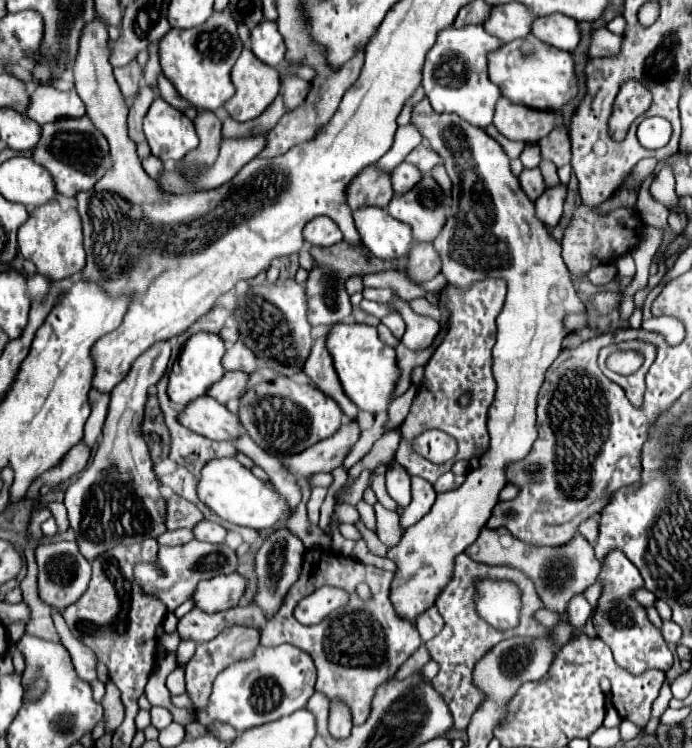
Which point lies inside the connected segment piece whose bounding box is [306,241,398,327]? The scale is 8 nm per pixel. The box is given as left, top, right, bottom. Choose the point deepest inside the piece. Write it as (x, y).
(328, 303)

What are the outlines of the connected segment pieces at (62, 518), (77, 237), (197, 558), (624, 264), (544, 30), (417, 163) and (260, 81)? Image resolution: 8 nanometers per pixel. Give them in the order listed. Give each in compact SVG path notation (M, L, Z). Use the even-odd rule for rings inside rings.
M50 501L50 503L48 503L48 509L52 511L52 515L54 515L54 519L56 519L56 525L58 525L58 533L66 531L66 529L68 529L66 507L64 507L62 503L58 503L58 501Z
M58 199L48 207L36 207L30 219L18 231L20 253L36 265L36 273L46 275L52 281L62 281L74 273L80 273L86 265L82 247L82 227L76 207L64 207Z
M190 541L184 545L168 547L162 545L158 549L158 557L154 561L136 563L134 565L134 579L136 583L156 599L160 599L168 611L174 611L186 599L190 599L196 591L196 585L204 579L212 579L220 573L234 573L236 571L236 555L228 545L212 545L202 541Z
M630 253L622 255L616 259L616 267L618 267L618 275L634 275L634 259Z
M560 13L548 17L536 17L536 31L532 33L540 37L540 41L550 43L552 47L562 51L574 51L582 37L578 21Z
M420 145L414 151L410 151L408 157L406 157L406 161L412 163L414 167L418 167L420 173L428 173L434 165L442 163L442 159L436 155L436 151L432 151L428 145L426 145L426 149L424 149L424 145Z
M248 47L242 49L232 67L232 83L236 87L236 95L224 107L236 121L256 119L274 101L280 89L278 71L260 63Z

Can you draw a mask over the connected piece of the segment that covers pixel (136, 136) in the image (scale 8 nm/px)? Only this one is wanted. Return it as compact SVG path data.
M140 85L138 93L134 95L134 99L130 101L130 113L128 113L128 129L130 129L130 137L132 141L140 143L144 141L144 133L142 133L142 119L148 111L148 107L152 105L152 101L156 99L156 91L148 85Z

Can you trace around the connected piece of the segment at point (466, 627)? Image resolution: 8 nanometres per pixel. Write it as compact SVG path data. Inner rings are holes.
M460 553L454 561L454 573L452 579L448 581L448 585L442 589L442 593L436 599L436 607L444 619L444 629L426 643L426 649L430 653L430 659L436 661L440 665L438 675L430 681L432 687L442 695L444 703L448 705L454 725L454 731L464 731L470 723L470 717L474 715L474 711L484 703L484 693L474 685L472 681L472 673L474 673L474 665L500 641L510 639L510 637L532 637L532 639L546 639L550 637L550 629L544 627L542 623L538 623L534 619L534 613L538 609L544 609L542 599L538 597L534 586L534 581L524 575L522 571L507 566L492 566L486 563L478 563L474 559L470 559L468 555ZM484 577L492 577L492 579L508 579L514 581L522 591L522 609L520 613L520 625L512 631L496 631L492 627L488 627L488 623L482 623L482 619L476 619L476 608L474 605L474 583L478 579Z

